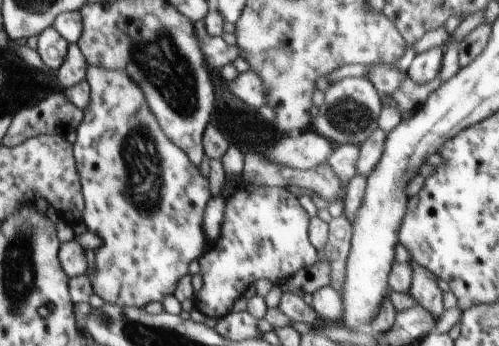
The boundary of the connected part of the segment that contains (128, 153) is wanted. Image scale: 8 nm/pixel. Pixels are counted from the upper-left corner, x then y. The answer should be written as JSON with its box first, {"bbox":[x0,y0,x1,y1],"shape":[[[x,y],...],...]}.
{"bbox":[73,65,212,308],"shape":[[[87,65],[85,81],[91,89],[90,103],[83,111],[83,121],[77,128],[77,139],[73,144],[73,155],[77,159],[77,171],[81,177],[81,187],[85,199],[84,224],[87,231],[94,233],[99,239],[99,245],[94,249],[96,255],[96,267],[94,278],[91,279],[93,291],[105,303],[116,304],[118,306],[135,306],[144,308],[152,302],[160,302],[166,295],[173,295],[176,289],[176,283],[188,274],[188,265],[194,260],[198,260],[200,255],[204,254],[211,245],[202,231],[202,216],[208,200],[212,198],[209,187],[209,179],[202,176],[199,167],[190,162],[186,153],[180,147],[177,147],[166,138],[158,127],[158,121],[154,119],[154,115],[148,111],[150,107],[146,105],[146,99],[142,95],[142,89],[138,89],[136,83],[130,81],[130,75],[126,75],[126,71],[109,70],[108,68],[93,67]]]}

